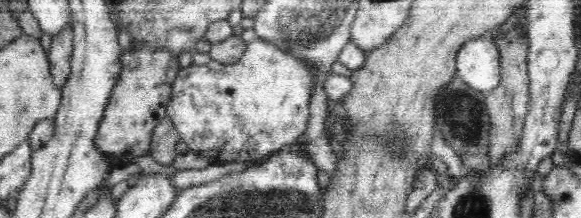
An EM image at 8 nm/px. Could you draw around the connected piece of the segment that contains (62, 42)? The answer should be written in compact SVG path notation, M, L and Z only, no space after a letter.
M68 26L52 37L50 55L50 68L56 85L62 87L68 82L71 70L71 56L73 52L73 29Z

